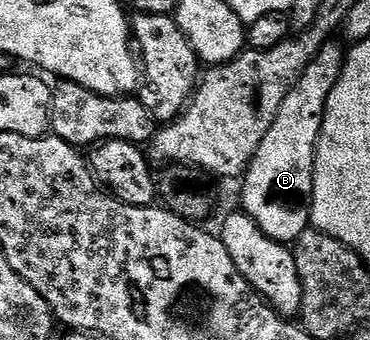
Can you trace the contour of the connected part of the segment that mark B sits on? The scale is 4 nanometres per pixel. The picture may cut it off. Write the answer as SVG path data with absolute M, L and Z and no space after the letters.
M329 41L318 49L290 93L286 93L282 109L278 109L266 137L262 137L262 145L258 145L258 153L254 153L242 176L243 214L250 216L266 237L279 243L295 244L297 237L309 230L316 146L320 140L326 101L338 81L345 56L345 48L340 48L336 41Z

